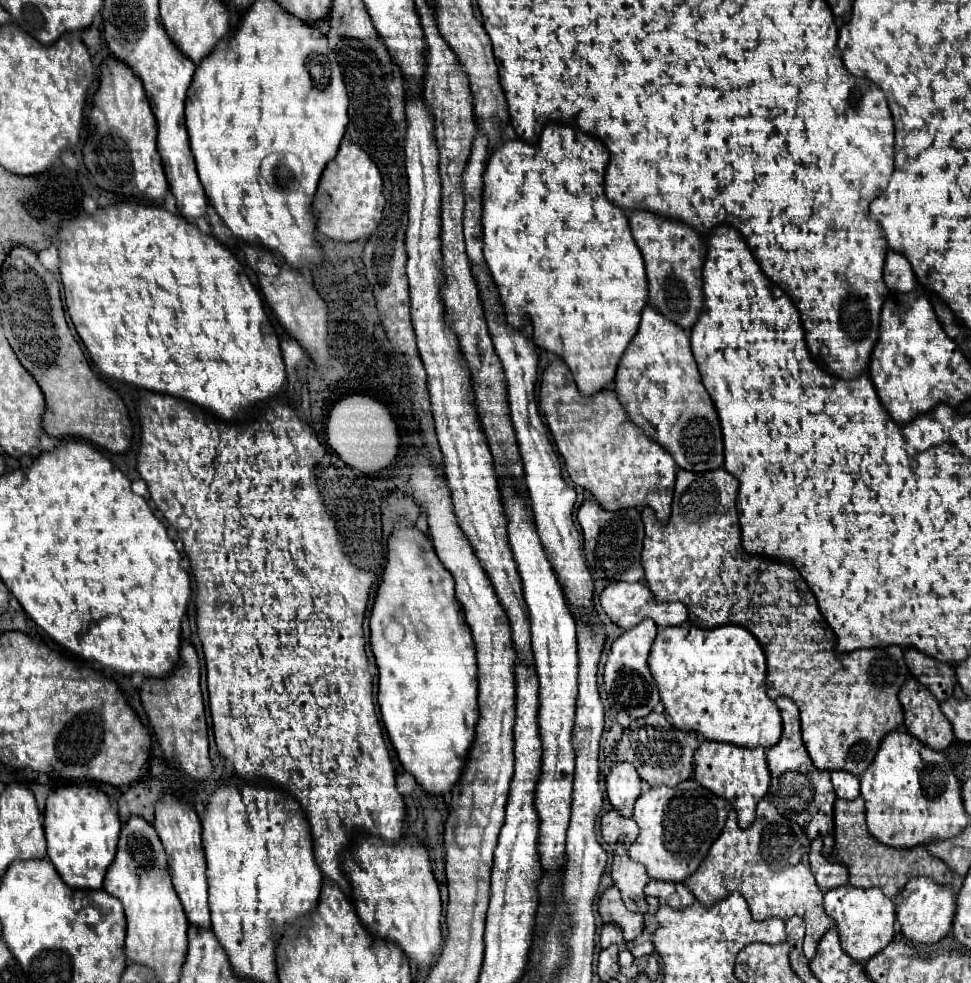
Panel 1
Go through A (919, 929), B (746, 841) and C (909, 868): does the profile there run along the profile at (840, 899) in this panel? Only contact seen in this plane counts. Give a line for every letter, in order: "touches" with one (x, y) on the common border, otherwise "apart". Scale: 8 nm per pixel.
A: touches (895, 914)
B: touches (825, 910)
C: touches (872, 886)

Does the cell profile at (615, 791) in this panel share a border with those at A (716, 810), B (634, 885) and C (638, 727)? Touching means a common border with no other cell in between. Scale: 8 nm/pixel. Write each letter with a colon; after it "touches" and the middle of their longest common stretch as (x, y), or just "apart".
A: touches (633, 805)
B: apart
C: touches (633, 767)

